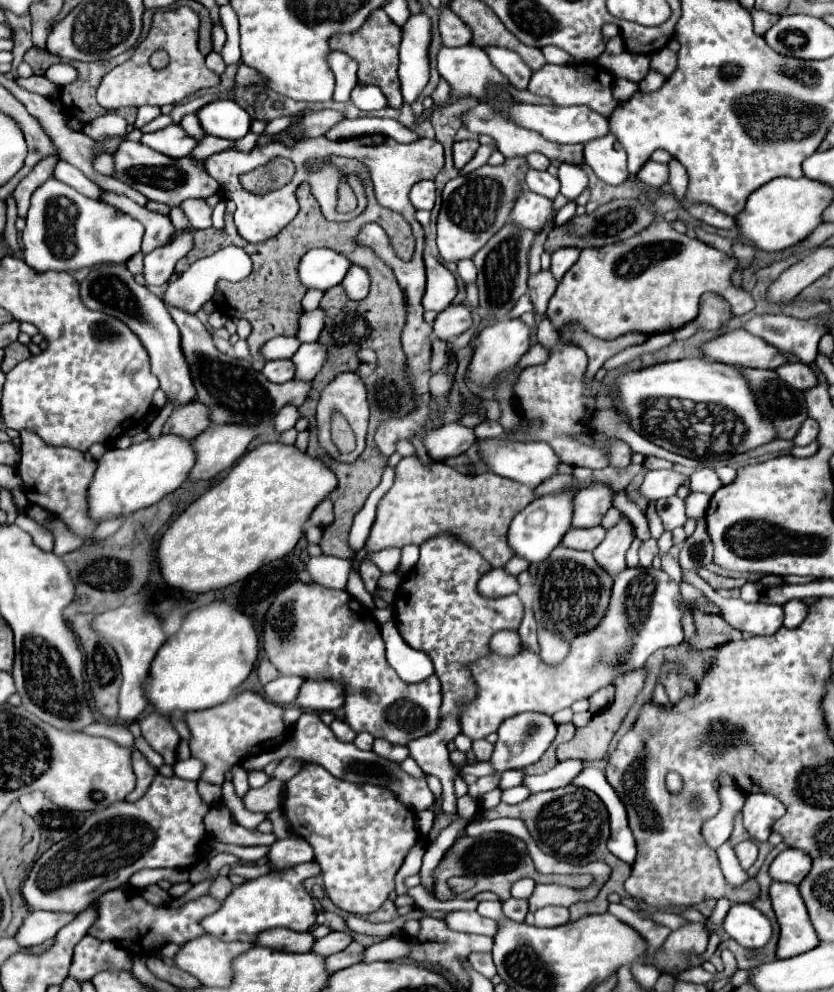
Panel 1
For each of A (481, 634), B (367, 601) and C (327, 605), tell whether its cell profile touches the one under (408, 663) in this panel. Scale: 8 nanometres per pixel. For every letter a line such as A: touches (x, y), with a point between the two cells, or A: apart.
A: touches (413, 647)
B: apart
C: touches (393, 666)

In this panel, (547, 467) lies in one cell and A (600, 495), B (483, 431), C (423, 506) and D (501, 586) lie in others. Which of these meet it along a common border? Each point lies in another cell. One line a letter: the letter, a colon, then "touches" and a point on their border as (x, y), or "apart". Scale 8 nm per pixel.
A: apart
B: touches (486, 438)
C: touches (511, 479)
D: apart

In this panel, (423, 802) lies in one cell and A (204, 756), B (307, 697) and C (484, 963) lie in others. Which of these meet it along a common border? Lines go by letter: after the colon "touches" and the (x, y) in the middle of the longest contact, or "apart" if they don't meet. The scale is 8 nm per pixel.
A: touches (269, 749)
B: touches (311, 711)
C: apart

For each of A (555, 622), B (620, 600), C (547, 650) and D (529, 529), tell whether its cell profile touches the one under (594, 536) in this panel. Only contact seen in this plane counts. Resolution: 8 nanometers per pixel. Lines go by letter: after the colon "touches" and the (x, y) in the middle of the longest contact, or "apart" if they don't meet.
A: touches (574, 549)
B: apart
C: apart
D: touches (565, 534)

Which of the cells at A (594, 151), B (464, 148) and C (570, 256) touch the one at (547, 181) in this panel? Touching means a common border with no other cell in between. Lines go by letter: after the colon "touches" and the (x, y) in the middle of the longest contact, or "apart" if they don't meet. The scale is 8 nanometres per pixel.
A: apart
B: apart
C: apart

